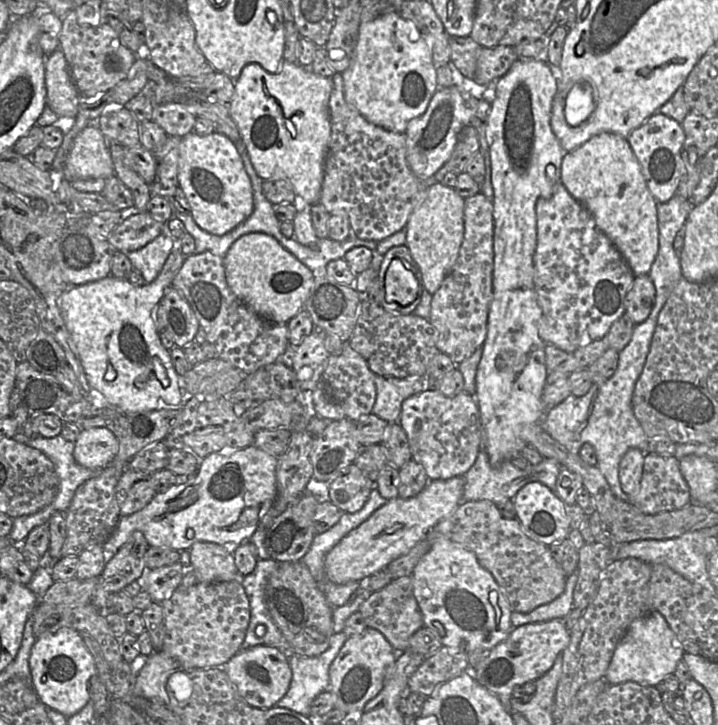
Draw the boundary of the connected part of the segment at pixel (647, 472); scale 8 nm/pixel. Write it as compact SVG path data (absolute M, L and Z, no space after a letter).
M647 453L639 490L629 496L629 502L649 515L678 510L693 502L679 460L674 455Z

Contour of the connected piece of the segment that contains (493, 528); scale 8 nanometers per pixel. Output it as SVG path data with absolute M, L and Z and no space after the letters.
M489 500L461 502L457 509L438 522L422 541L383 570L391 574L392 580L410 576L416 564L438 537L446 537L471 550L479 564L493 575L513 611L529 613L553 601L565 589L567 576L551 556L549 547L530 539L516 518L504 518L497 504Z

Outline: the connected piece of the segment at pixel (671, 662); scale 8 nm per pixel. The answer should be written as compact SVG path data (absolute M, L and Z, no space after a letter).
M656 610L635 619L619 641L604 680L609 686L636 682L643 686L655 686L668 675L674 674L677 664L683 659L685 650L676 634L661 613Z

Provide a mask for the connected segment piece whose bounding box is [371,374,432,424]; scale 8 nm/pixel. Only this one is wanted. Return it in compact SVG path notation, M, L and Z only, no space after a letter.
M375 375L376 400L371 414L389 424L397 423L402 402L419 392L431 389L426 375L411 375L405 378L383 377Z

